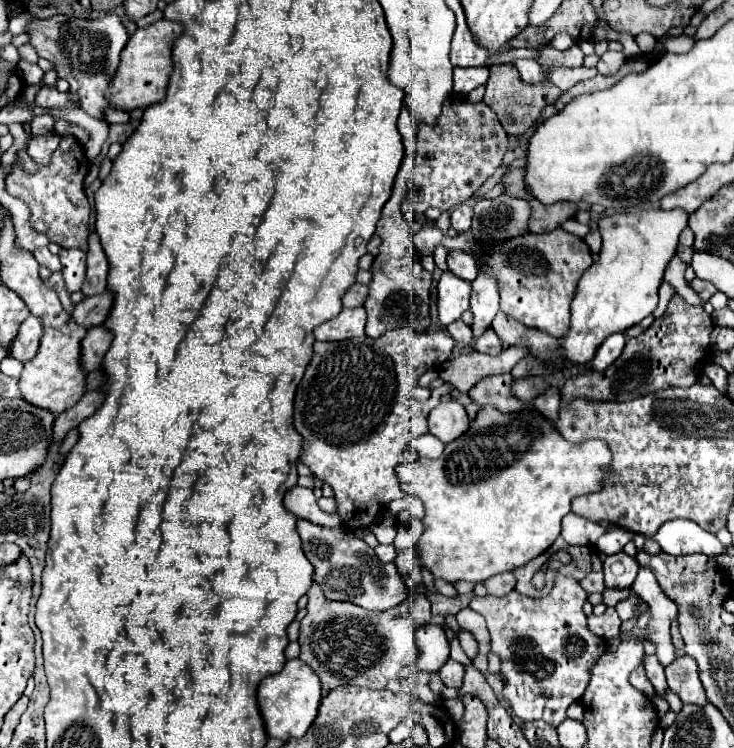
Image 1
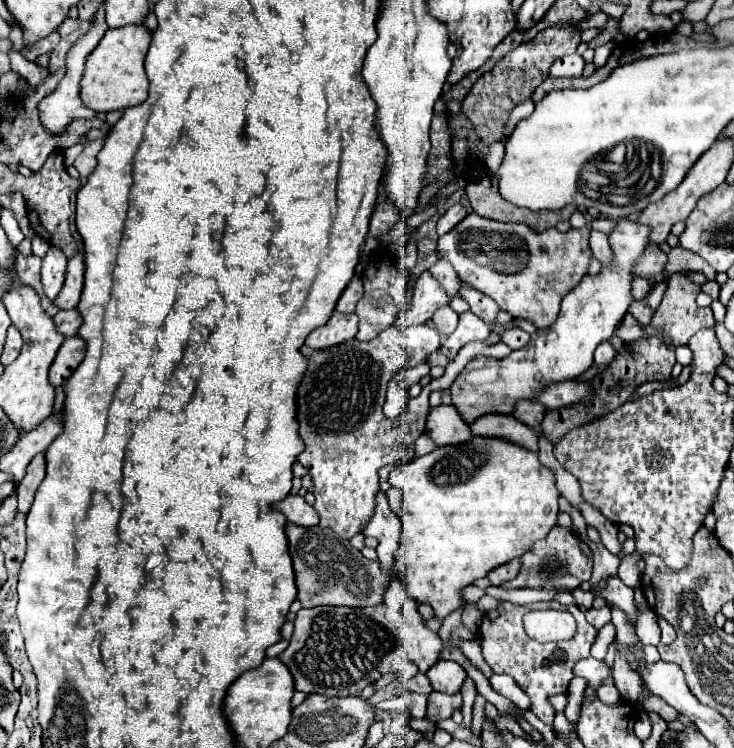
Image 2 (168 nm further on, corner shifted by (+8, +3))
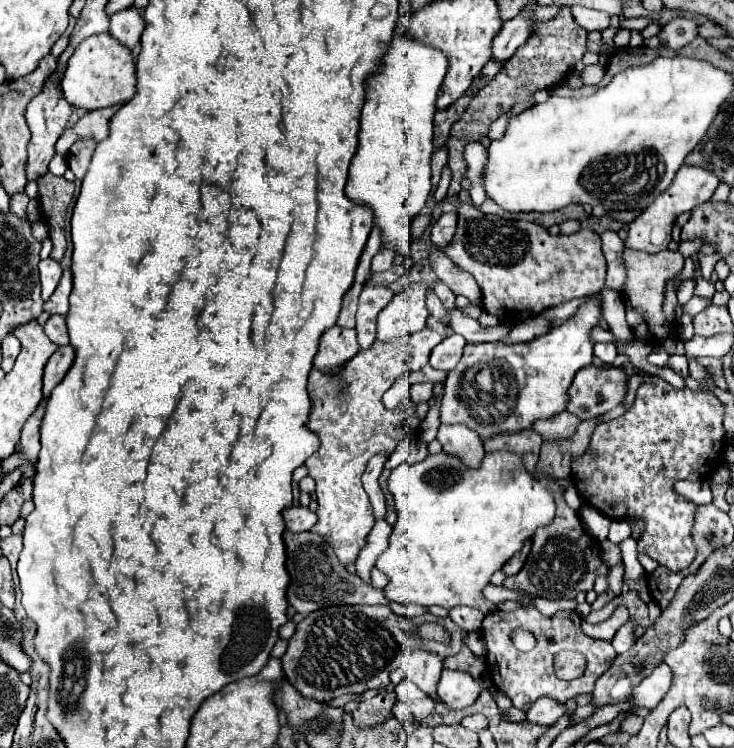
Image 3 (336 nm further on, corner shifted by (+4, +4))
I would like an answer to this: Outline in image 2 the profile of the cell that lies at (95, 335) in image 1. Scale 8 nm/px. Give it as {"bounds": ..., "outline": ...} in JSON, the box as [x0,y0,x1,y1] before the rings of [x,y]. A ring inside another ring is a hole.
{"bounds":[50,335,86,387],"outline":[[[74,335],[74,337],[64,339],[54,363],[50,365],[50,385],[60,387],[82,363],[84,353],[86,353],[86,343],[80,337]]]}

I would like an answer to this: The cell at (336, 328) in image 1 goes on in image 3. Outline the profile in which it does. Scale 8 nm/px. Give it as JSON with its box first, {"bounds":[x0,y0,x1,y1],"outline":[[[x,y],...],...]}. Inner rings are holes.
{"bounds":[314,326,360,370],"outline":[[[332,326],[320,338],[314,366],[318,366],[320,370],[338,368],[342,362],[346,362],[358,350],[360,350],[360,346],[356,342],[356,330],[354,328]]]}

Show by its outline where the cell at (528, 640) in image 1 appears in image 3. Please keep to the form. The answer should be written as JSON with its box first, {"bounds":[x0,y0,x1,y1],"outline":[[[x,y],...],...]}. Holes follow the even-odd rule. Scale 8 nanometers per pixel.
{"bounds":[480,606,616,710],"outline":[[[520,606],[518,610],[512,612],[496,610],[484,618],[480,632],[486,642],[486,660],[490,678],[504,694],[510,696],[514,708],[518,710],[528,710],[532,702],[536,702],[540,696],[548,696],[558,704],[564,704],[568,698],[576,694],[590,694],[590,690],[594,690],[596,678],[602,676],[610,668],[610,662],[616,658],[610,642],[586,636],[580,628],[580,616],[570,610],[556,612],[554,616],[544,616],[534,606]],[[516,628],[524,628],[534,634],[536,646],[530,652],[520,652],[514,646],[512,632]],[[560,650],[580,650],[586,656],[586,670],[578,680],[572,682],[558,680],[554,672],[554,654]]]}

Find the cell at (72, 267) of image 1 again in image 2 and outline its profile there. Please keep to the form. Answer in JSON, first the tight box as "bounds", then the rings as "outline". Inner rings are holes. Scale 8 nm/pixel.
{"bounds":[42,247,66,301],"outline":[[[50,247],[46,257],[42,259],[42,285],[46,297],[52,301],[64,283],[64,273],[66,273],[66,257],[58,247]]]}

